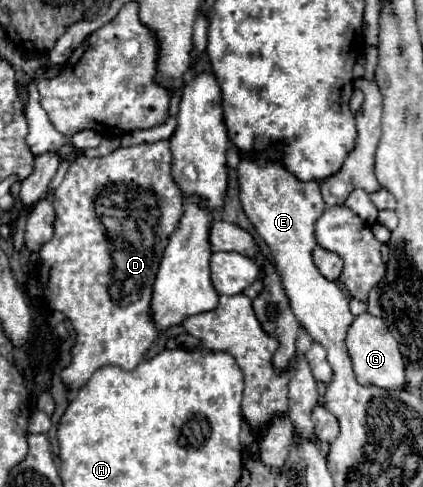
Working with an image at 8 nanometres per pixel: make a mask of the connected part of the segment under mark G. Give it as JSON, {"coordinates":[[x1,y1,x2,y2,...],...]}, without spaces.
{"coordinates":[[361,314,353,320,349,332,347,332,347,350,353,362,353,372,357,376,357,382,361,384,373,384,379,388,401,388,405,382,405,366,399,352,399,344,393,338,393,334,385,328,383,320,371,314]]}

